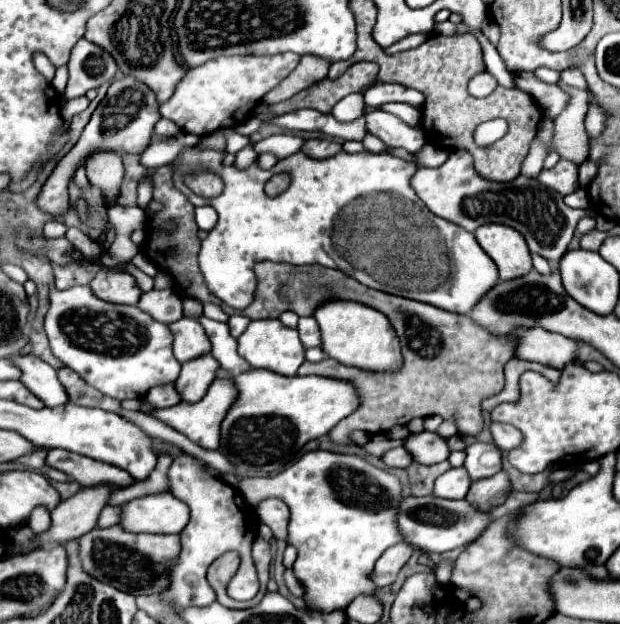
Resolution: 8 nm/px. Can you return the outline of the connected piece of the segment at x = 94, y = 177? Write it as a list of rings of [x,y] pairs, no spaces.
[[[112,152],[92,154],[86,160],[86,172],[90,184],[102,190],[104,206],[114,206],[120,196],[120,188],[124,180],[124,164],[120,154],[112,154]]]

